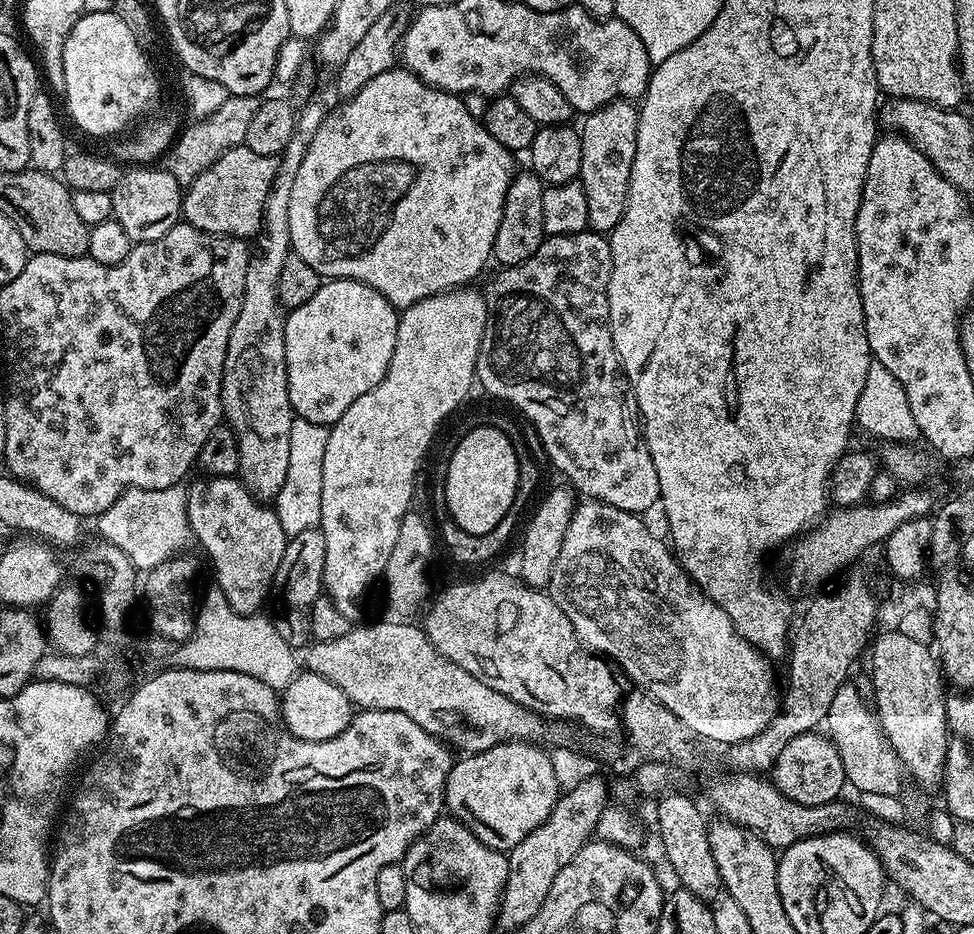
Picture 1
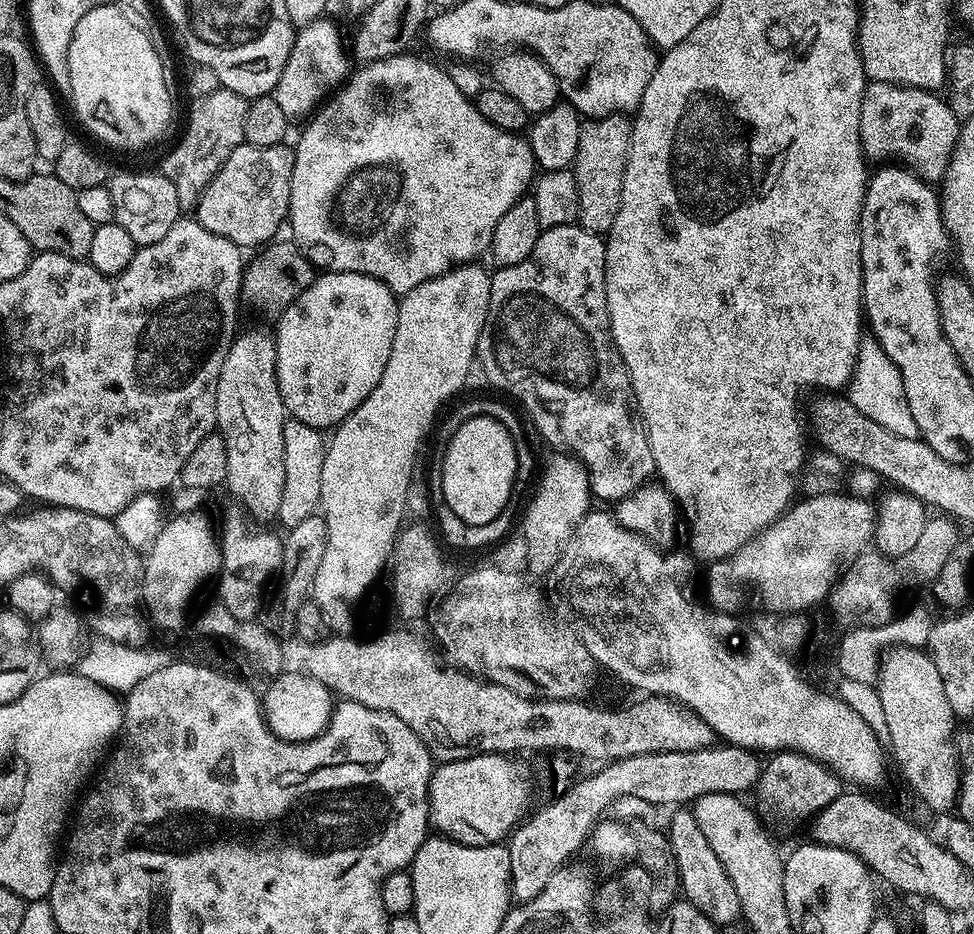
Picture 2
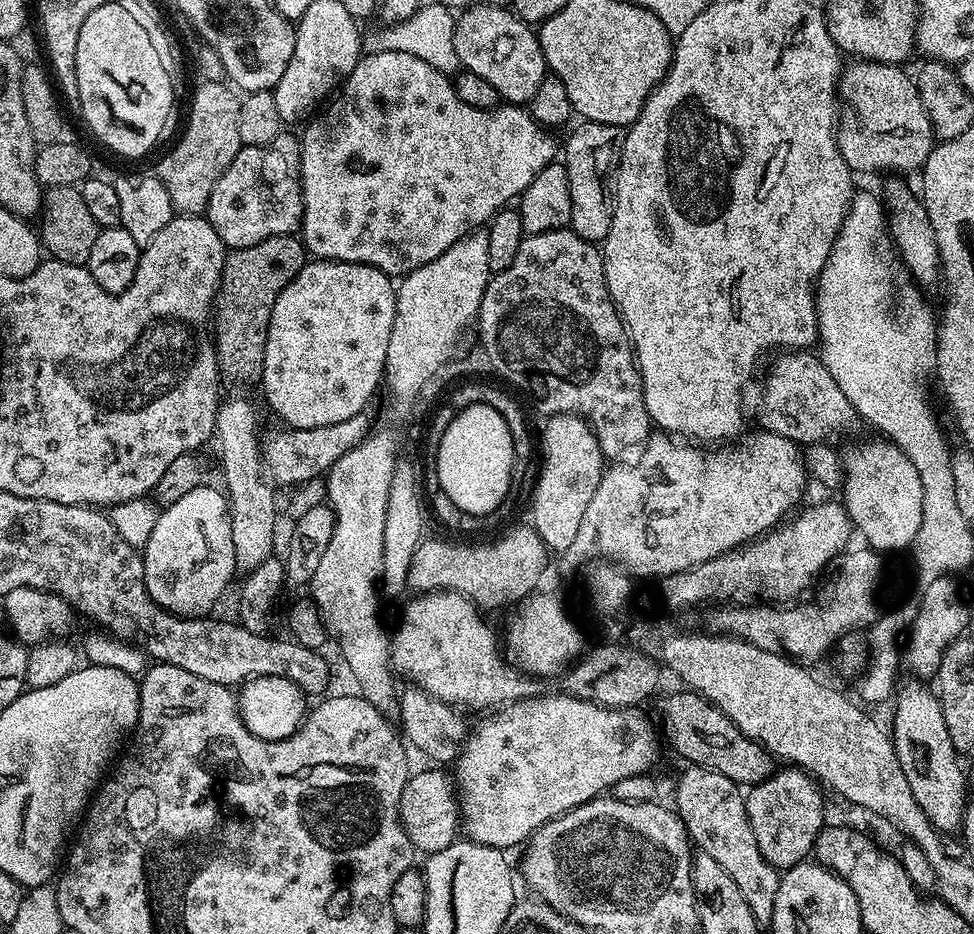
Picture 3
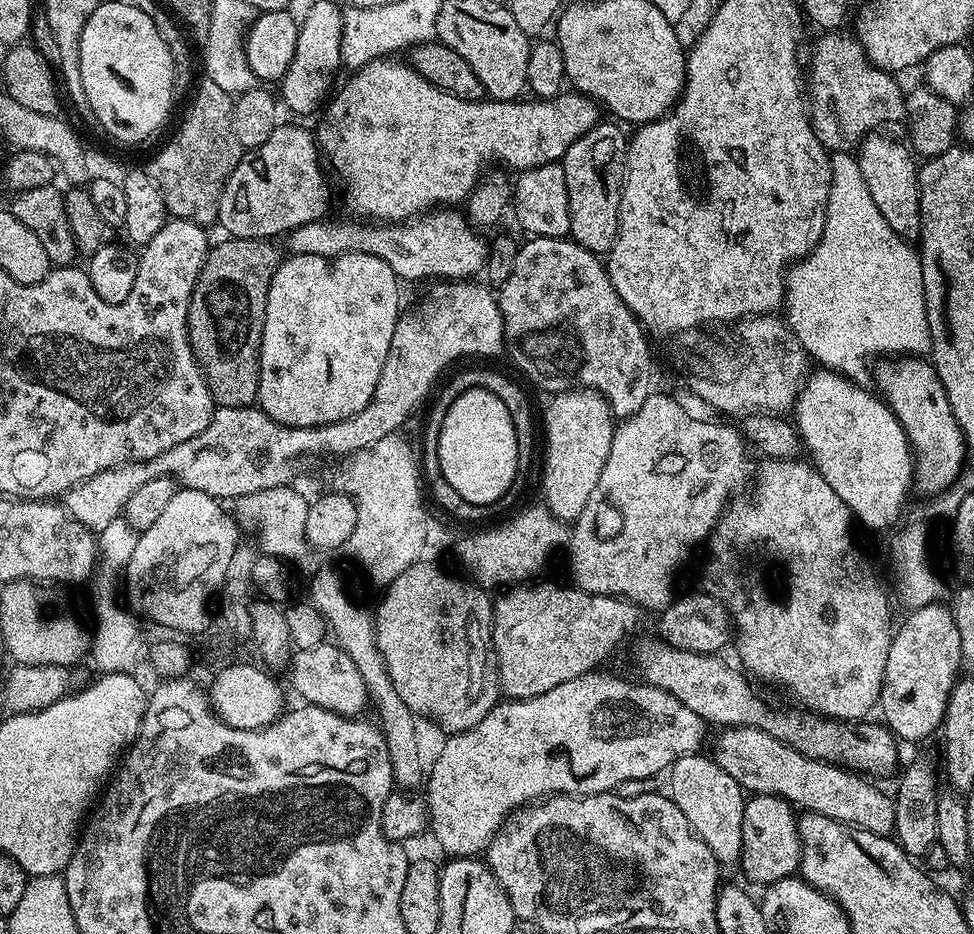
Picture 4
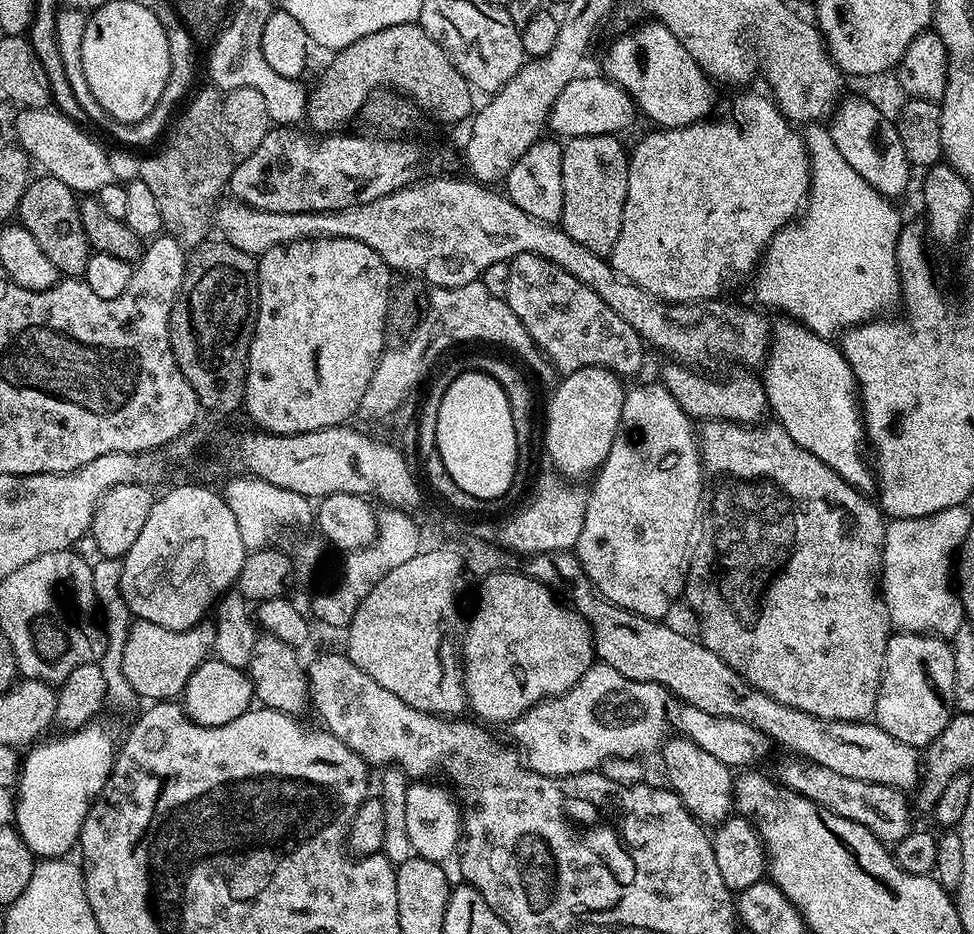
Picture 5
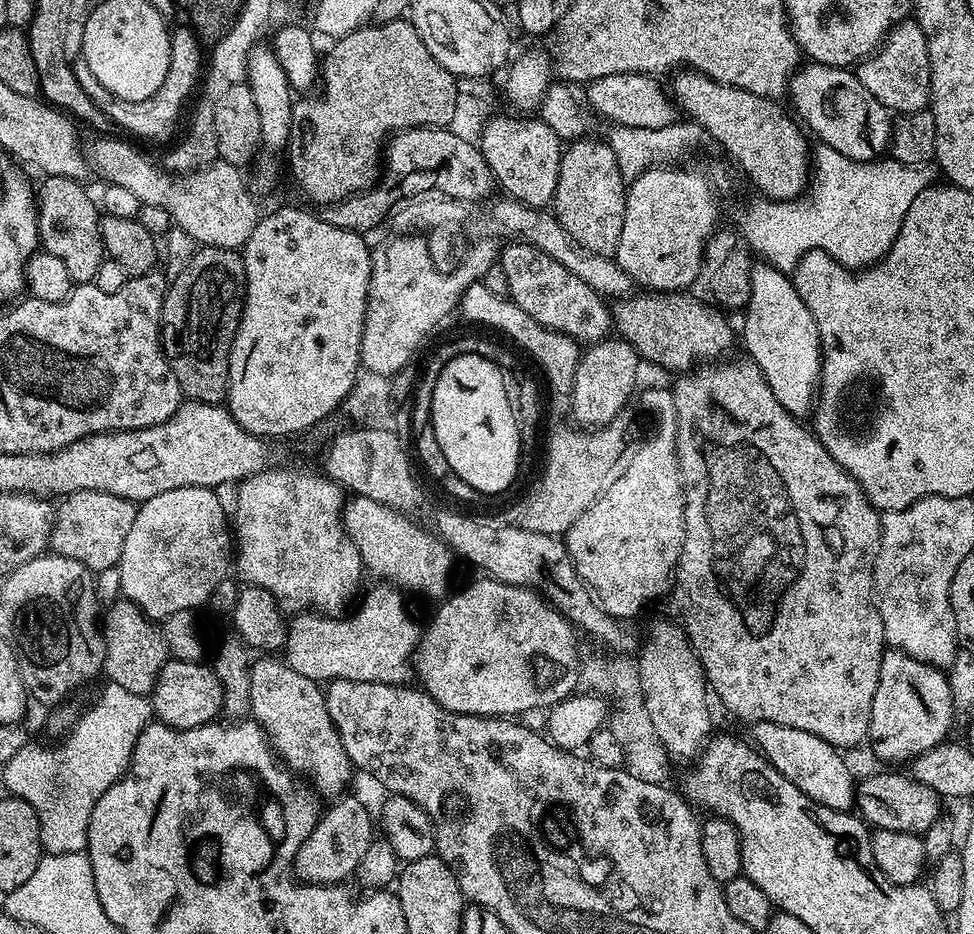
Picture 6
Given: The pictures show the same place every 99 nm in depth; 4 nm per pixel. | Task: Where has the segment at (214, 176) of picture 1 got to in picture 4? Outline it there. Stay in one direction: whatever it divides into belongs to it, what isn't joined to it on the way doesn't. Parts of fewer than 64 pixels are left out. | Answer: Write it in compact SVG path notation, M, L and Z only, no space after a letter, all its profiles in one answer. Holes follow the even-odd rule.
M281 123L266 142L241 155L238 166L234 166L220 195L219 227L224 227L229 237L238 240L263 240L321 219L327 213L324 211L328 208L328 184L324 181L324 168L319 159L316 137L311 131L296 124Z

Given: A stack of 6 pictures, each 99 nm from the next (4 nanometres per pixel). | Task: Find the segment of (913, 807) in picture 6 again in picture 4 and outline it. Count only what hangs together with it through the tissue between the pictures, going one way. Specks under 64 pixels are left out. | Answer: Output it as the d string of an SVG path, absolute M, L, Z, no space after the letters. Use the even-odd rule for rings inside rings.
M725 727L724 732L716 740L716 752L714 759L734 782L738 782L745 793L758 796L781 796L789 804L804 812L814 814L826 814L826 818L834 818L843 824L853 824L856 828L870 830L879 836L892 836L896 830L896 802L891 795L888 796L880 788L875 788L871 779L849 770L839 763L827 760L815 760L804 756L798 750L794 750L788 744L784 744L778 738L766 734L757 728Z

